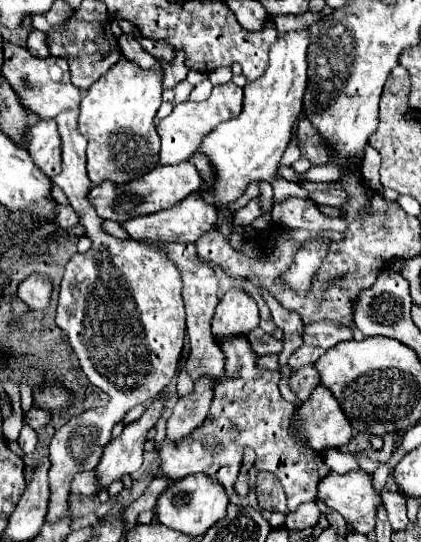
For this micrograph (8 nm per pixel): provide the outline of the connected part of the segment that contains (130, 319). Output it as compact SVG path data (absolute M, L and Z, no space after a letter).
M69 111L61 113L55 117L59 135L61 135L61 149L63 149L63 171L53 177L53 183L63 189L67 195L69 203L77 213L81 215L81 225L87 229L87 237L93 241L91 249L87 253L75 253L71 261L65 267L65 275L61 281L61 291L59 291L59 307L57 307L57 325L67 333L71 347L75 349L79 357L79 365L87 379L105 391L109 395L109 403L105 407L99 407L95 413L81 413L77 421L69 419L67 425L63 425L51 441L49 447L49 459L51 459L51 469L49 469L49 513L47 521L59 521L61 517L67 515L69 505L69 485L75 473L79 471L91 471L99 465L103 447L111 439L111 429L115 423L123 419L123 415L133 409L135 405L145 405L161 393L171 379L177 373L177 361L181 355L183 339L185 339L185 305L183 305L183 285L181 285L181 273L177 273L177 267L161 249L153 249L153 245L137 243L133 239L115 239L109 233L101 229L103 219L93 213L93 205L87 201L87 193L91 187L91 181L87 177L85 169L85 147L87 141L85 137L77 131L77 117L79 111Z

